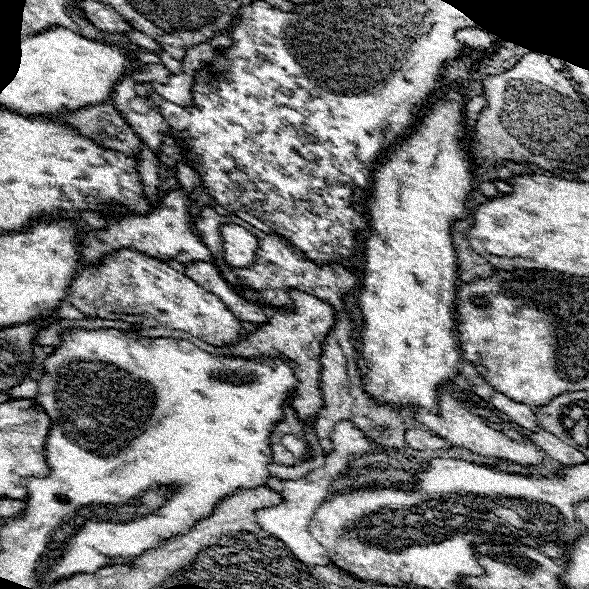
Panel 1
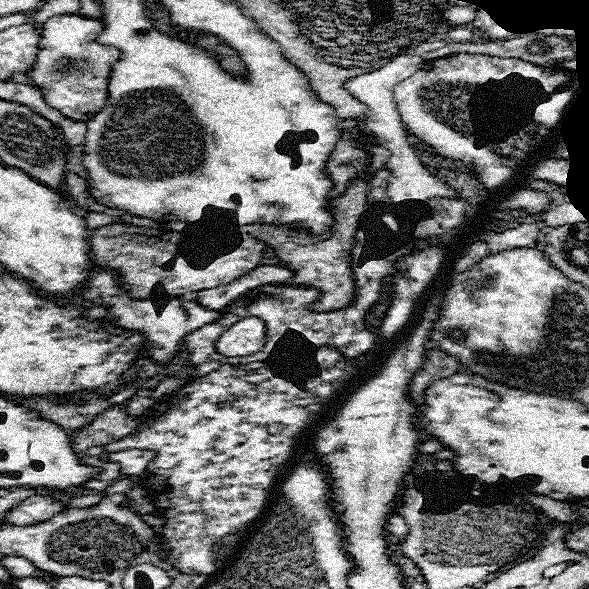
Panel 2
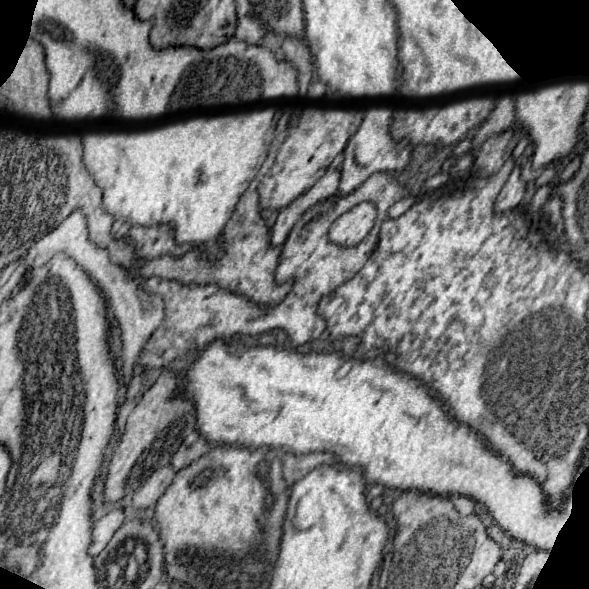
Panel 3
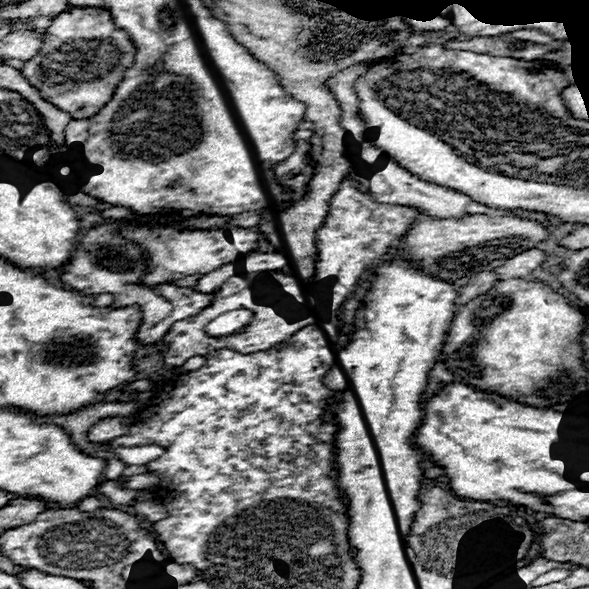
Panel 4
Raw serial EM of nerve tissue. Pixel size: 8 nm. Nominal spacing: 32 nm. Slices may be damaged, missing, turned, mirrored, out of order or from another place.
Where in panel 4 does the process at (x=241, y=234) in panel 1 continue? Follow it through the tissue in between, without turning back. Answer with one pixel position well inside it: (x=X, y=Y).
(x=230, y=323)

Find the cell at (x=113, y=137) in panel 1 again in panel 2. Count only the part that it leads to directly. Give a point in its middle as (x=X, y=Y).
(x=72, y=418)

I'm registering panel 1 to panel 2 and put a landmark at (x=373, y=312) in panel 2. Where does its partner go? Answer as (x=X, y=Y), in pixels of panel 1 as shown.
(x=351, y=308)

